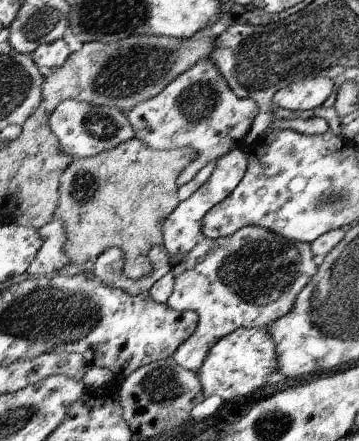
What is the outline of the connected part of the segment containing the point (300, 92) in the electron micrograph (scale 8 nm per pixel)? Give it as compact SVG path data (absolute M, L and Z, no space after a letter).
M306 77L280 90L275 96L275 103L277 107L290 110L312 110L322 106L335 87L334 81L328 77Z

